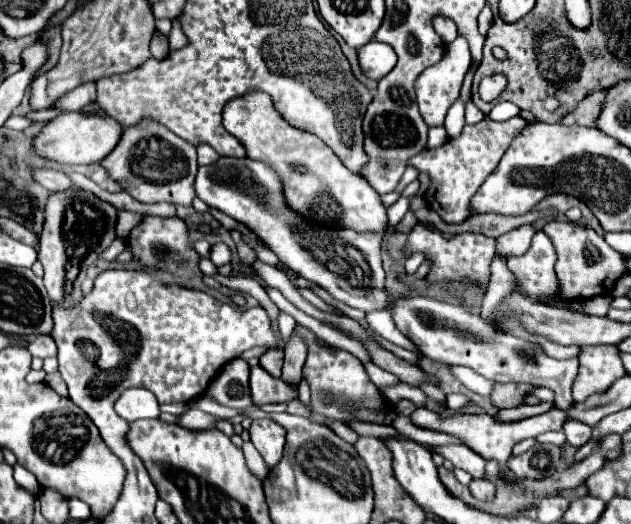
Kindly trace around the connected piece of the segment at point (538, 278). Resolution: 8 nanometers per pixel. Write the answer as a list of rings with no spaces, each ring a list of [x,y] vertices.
[[[537,230],[531,248],[523,256],[509,258],[507,266],[517,276],[523,290],[527,290],[531,300],[545,300],[553,298],[553,294],[559,290],[553,270],[555,262],[557,252],[553,242],[543,234],[543,230]]]

